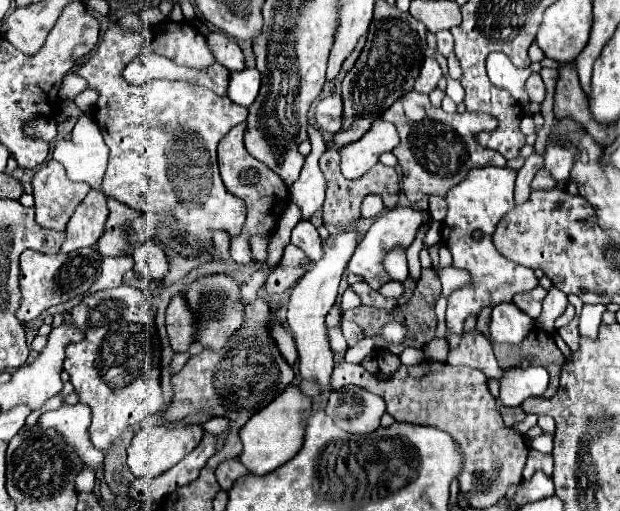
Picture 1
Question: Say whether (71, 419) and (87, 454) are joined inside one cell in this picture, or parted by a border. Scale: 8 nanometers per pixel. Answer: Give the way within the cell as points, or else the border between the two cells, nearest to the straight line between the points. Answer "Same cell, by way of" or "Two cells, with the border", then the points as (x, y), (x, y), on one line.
Same cell, by way of (78, 437)

